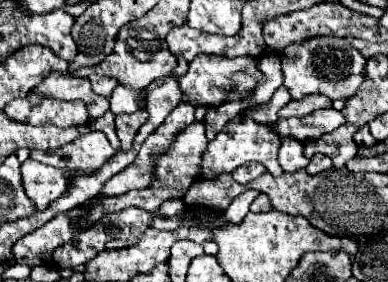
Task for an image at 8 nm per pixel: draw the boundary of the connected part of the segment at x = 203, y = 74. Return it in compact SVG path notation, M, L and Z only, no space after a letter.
M197 56L189 64L189 72L181 76L181 92L185 102L193 106L219 106L227 98L227 92L231 90L231 76L235 72L245 72L253 76L257 82L263 78L261 72L257 70L257 62L259 58L251 58L251 56L239 56L231 60L225 56Z

